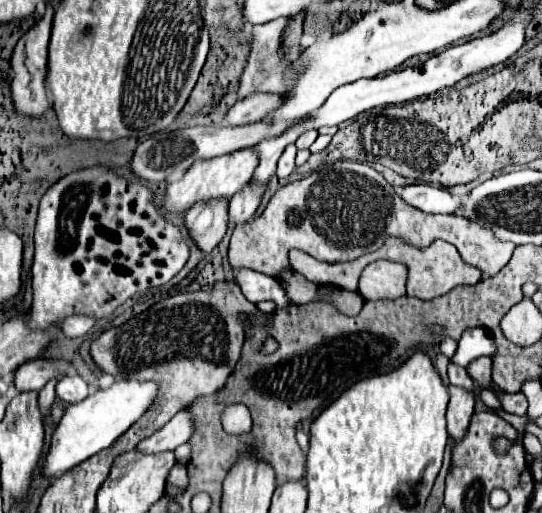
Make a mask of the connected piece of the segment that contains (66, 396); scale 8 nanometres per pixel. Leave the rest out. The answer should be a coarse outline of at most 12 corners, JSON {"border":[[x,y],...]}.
{"border":[[79,375],[57,383],[57,397],[79,403],[87,395],[87,383]]}

